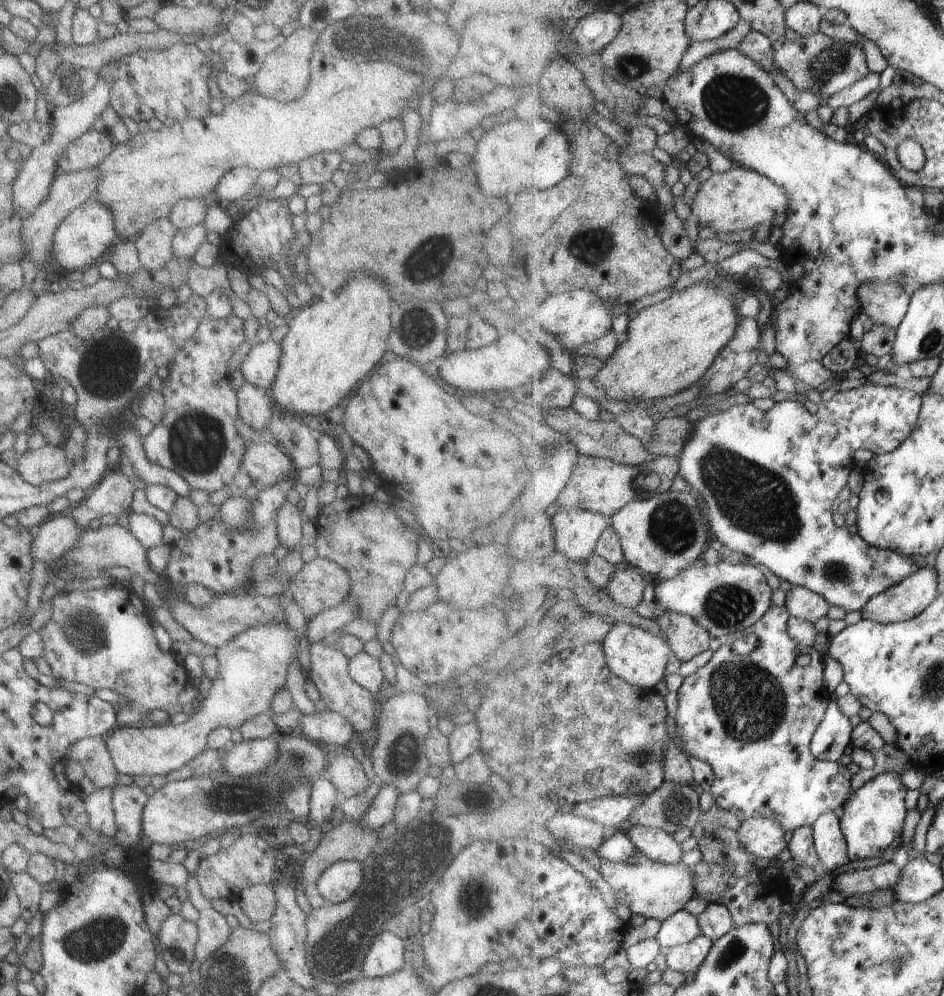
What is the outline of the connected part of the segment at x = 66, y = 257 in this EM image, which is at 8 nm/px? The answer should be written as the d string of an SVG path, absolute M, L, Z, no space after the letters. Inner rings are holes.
M89 197L72 209L57 226L52 237L52 255L61 274L83 270L103 259L105 252L117 239L109 209Z

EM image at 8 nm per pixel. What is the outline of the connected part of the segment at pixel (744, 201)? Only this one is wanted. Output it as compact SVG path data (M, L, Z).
M733 165L725 172L713 173L702 182L693 204L691 218L701 226L710 227L719 237L741 233L764 224L771 226L777 215L791 212L791 198L773 179L758 174L757 171Z

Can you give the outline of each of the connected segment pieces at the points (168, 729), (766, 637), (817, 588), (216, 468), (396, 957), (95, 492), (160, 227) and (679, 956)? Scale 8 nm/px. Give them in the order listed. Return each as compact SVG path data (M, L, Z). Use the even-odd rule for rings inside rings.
M285 622L258 624L216 647L214 657L218 662L217 674L205 698L199 698L199 710L191 714L186 722L167 722L140 728L115 726L107 734L104 743L115 770L131 777L138 774L166 775L207 748L205 740L212 730L217 727L238 728L247 719L269 712L273 695L283 687L285 668L295 659L295 635Z
M773 606L759 622L750 627L749 630L735 631L727 636L726 642L713 653L709 662L698 669L694 674L684 678L683 685L678 691L678 711L676 713L677 734L683 742L683 749L688 753L689 757L699 758L705 762L709 762L717 779L713 782L710 795L716 804L723 809L728 809L733 812L743 823L745 820L755 816L765 816L765 818L773 818L782 826L786 827L787 831L794 832L801 828L801 826L811 826L818 822L818 819L827 812L838 812L845 806L847 800L852 796L853 786L851 786L851 770L840 763L823 761L816 758L811 751L811 742L814 735L818 732L819 726L822 725L823 720L826 718L826 713L829 704L832 702L834 695L829 692L824 682L824 654L819 652L817 648L805 648L801 646L797 640L791 638L789 634L789 612L786 607ZM749 633L758 636L759 646L750 652L748 655L737 655L733 652L733 642L735 640L746 637ZM807 654L811 657L811 661L807 666L797 666L797 658Z
M863 384L859 388L851 389L845 392L836 391L829 401L822 402L821 407L815 414L811 414L801 402L797 400L785 400L774 404L770 410L761 411L755 408L753 402L745 404L736 404L728 410L719 411L716 414L707 414L705 418L699 419L691 424L691 438L687 446L683 448L679 456L680 475L691 486L692 491L700 497L706 508L707 523L710 525L710 531L713 539L720 541L731 551L743 553L752 559L757 565L764 565L769 571L775 574L781 580L794 584L795 587L804 587L816 594L825 596L825 599L831 606L838 606L845 612L862 611L862 609L871 601L871 598L882 594L885 590L891 589L891 586L897 586L899 582L915 574L919 570L917 562L909 556L897 553L891 550L885 551L878 547L870 546L860 535L853 535L846 527L839 528L833 522L831 508L835 500L847 488L847 480L851 476L851 471L856 467L853 460L854 452L859 449L871 451L874 455L891 453L897 450L907 438L911 437L911 432L917 428L918 420L922 412L923 398L912 390L895 388L895 386L880 386L878 384Z
M234 314L212 319L203 317L195 332L185 340L183 346L169 362L169 374L162 381L160 391L164 398L162 420L154 425L151 432L142 438L142 449L149 462L176 472L193 490L213 493L232 483L232 477L240 470L240 460L247 443L237 434L233 422L238 418L236 392L229 385L230 371L227 360L244 340L244 320Z
M381 932L368 945L361 963L363 978L377 978L401 969L404 963L404 946L401 939L393 933Z
M110 468L93 489L86 492L79 506L69 510L67 515L85 531L94 518L101 518L105 514L116 516L124 514L122 512L130 506L131 494L134 490L135 486L121 471L114 472Z
M161 217L142 228L132 239L140 268L154 271L172 259L172 238L176 228L167 217Z
M700 935L688 944L669 949L666 956L668 969L689 975L697 973L697 968L699 969L703 965L705 958L713 950L713 944L715 944L715 941L711 938Z

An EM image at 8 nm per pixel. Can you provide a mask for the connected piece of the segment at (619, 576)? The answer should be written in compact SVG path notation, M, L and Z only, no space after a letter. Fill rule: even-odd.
M623 565L619 567L604 595L613 598L617 604L632 609L643 602L643 590L650 581L639 568Z

